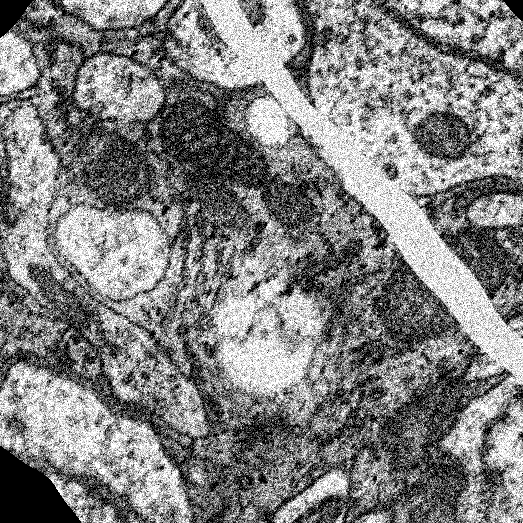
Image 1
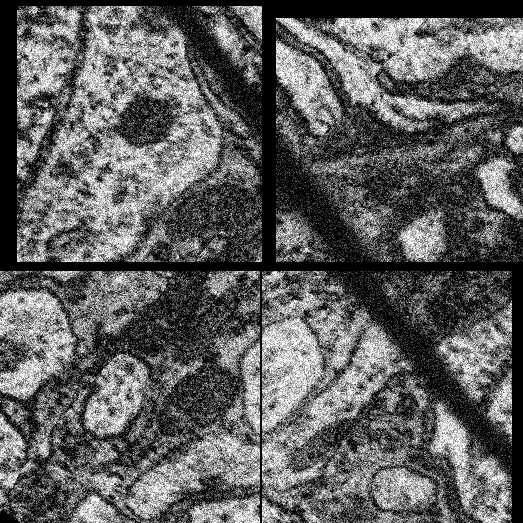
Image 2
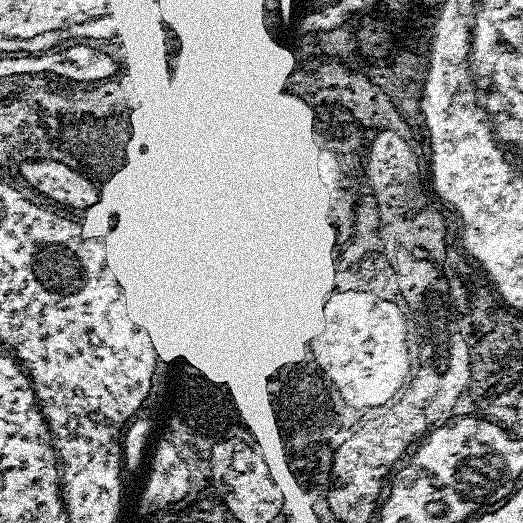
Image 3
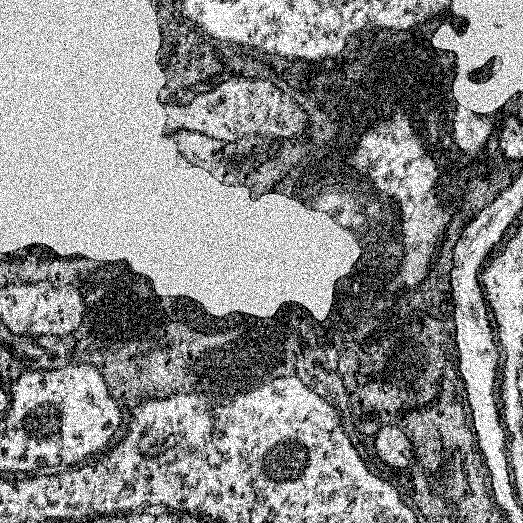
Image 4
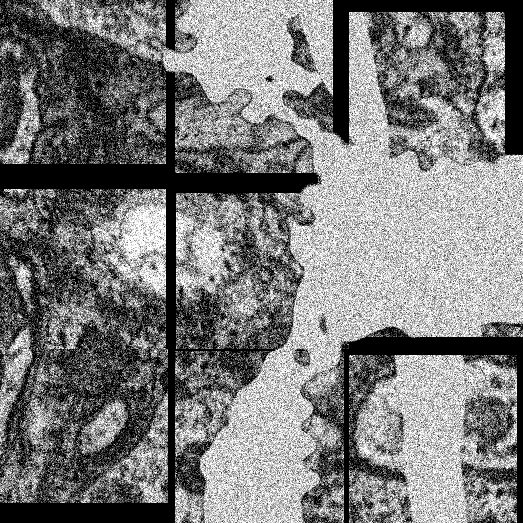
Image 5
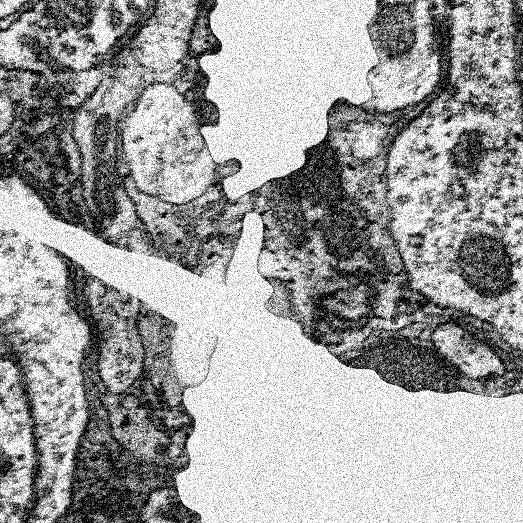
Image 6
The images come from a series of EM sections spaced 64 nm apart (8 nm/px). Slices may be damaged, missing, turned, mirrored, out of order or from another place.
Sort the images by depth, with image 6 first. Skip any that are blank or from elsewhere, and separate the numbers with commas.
6, 3, 1, 5, 2, 4

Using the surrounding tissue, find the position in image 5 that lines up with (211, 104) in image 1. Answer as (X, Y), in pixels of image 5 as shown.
(372, 359)

